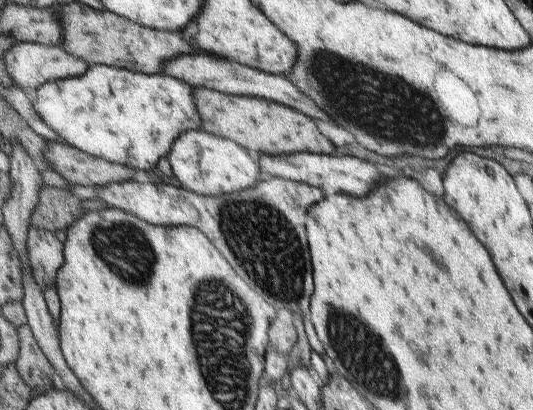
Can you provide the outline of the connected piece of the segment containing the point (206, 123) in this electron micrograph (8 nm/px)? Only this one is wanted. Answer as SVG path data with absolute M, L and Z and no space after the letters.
M192 87L190 94L200 117L201 129L211 135L233 140L255 156L305 152L327 155L337 153L335 146L317 131L311 118L305 117L305 114L296 108L256 97L222 94L206 87Z

